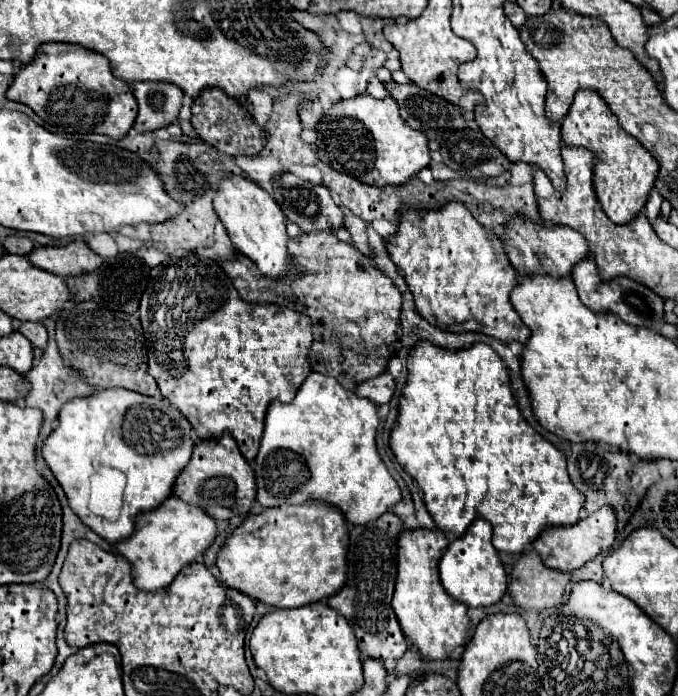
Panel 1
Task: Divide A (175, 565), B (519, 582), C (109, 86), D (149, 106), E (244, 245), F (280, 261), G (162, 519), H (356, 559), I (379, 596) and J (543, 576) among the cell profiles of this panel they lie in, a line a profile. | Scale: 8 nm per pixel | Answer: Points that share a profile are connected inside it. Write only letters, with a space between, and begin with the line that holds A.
A G
B J
C
D
E F
H I

